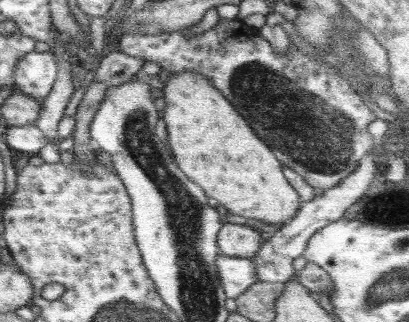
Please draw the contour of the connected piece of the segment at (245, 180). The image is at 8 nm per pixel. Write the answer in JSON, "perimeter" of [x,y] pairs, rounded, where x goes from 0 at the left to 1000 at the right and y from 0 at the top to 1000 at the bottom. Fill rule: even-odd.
{"perimeter":[[[482,224],[423,227],[401,261],[406,329],[394,363],[408,388],[418,475],[450,540],[560,661],[658,696],[707,689],[731,655],[736,615],[697,553],[677,488],[570,342],[560,311]]]}

